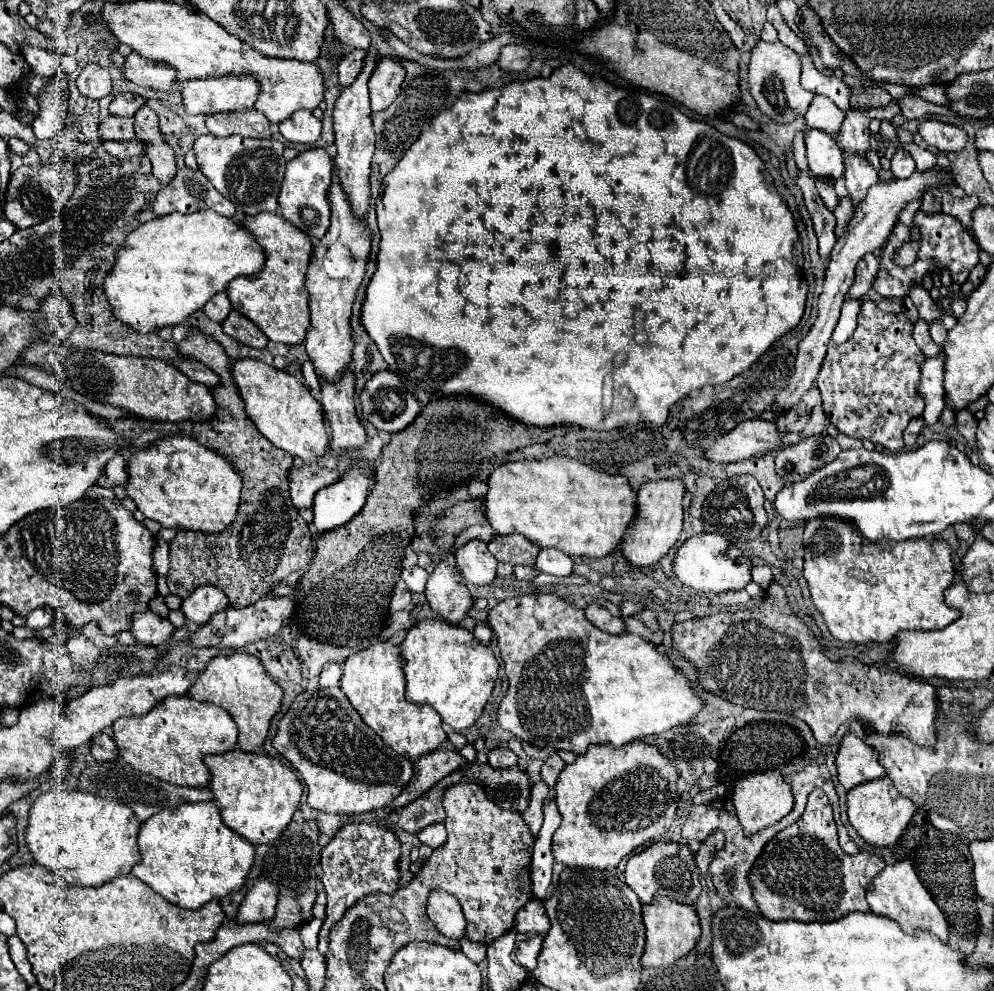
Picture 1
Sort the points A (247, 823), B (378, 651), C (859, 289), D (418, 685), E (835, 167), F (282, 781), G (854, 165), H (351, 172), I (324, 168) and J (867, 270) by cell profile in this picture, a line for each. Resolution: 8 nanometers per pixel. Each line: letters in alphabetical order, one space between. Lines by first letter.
A F
B
C J
D
E
G
H
I

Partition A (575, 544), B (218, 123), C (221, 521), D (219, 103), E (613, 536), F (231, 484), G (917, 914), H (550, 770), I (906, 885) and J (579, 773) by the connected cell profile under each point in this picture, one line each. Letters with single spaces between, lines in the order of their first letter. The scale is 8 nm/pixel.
A E
B
C F
D
G I
H
J

